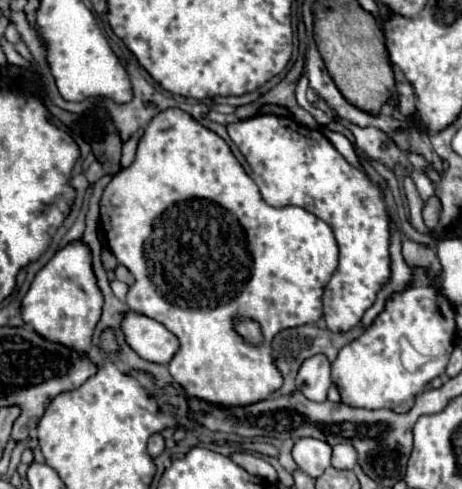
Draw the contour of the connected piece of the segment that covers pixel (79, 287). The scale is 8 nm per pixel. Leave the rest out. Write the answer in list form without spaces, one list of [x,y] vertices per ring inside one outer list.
[[[73,240],[39,270],[21,302],[21,316],[25,324],[33,326],[33,330],[43,338],[79,352],[89,352],[91,334],[101,318],[101,308],[103,294],[93,272],[91,248],[83,240]]]

